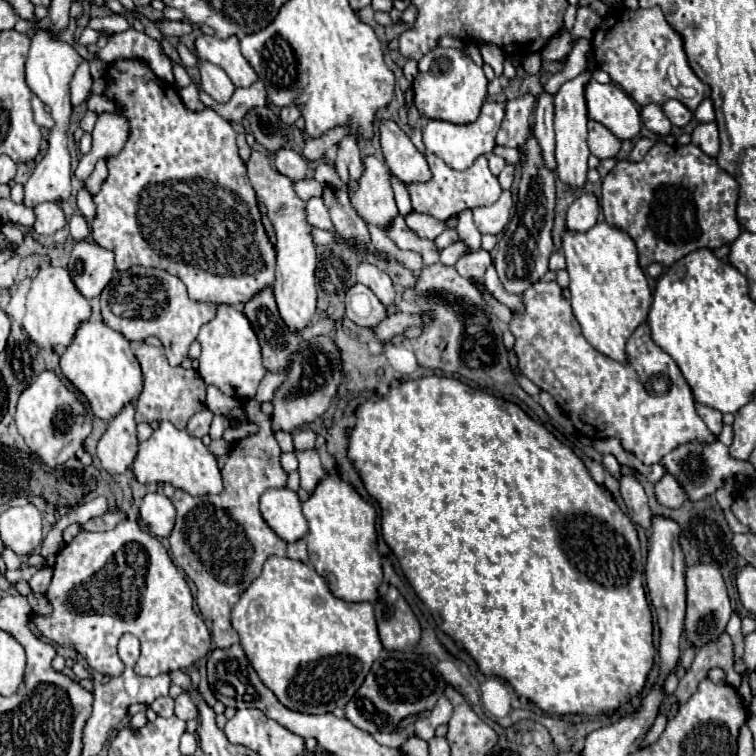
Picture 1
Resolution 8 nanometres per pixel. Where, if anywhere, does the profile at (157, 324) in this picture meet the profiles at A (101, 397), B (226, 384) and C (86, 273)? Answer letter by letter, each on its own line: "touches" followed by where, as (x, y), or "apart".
A: touches (117, 331)
B: touches (207, 322)
C: touches (107, 283)

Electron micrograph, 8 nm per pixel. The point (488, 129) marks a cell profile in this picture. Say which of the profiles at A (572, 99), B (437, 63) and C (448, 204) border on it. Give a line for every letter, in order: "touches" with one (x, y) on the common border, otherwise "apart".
A: apart
B: touches (458, 123)
C: touches (449, 165)

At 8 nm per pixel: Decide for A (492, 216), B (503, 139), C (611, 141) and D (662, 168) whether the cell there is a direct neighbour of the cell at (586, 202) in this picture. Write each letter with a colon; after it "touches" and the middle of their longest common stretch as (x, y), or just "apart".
A: apart
B: apart
C: apart
D: touches (600, 207)

